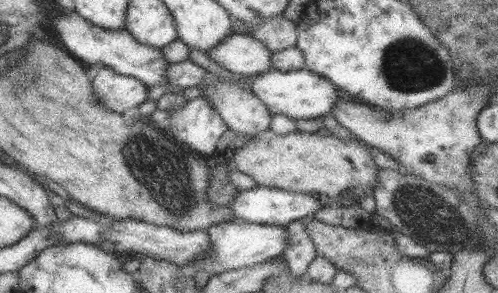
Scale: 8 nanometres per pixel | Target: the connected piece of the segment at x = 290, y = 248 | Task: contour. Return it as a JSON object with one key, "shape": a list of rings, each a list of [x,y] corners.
{"shape":[[[305,219],[292,220],[284,226],[286,244],[281,254],[293,277],[305,274],[308,265],[317,255],[314,243],[307,235],[306,227],[302,220]]]}

